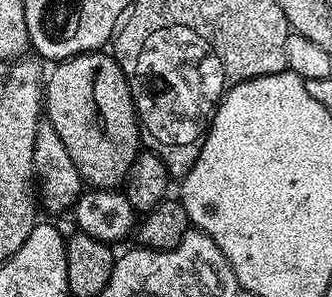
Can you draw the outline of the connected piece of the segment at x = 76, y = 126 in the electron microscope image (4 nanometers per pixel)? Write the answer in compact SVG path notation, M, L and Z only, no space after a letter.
M106 51L83 52L69 60L54 65L51 77L45 80L45 117L57 130L62 144L69 150L80 177L92 189L115 190L126 181L135 159L141 151L141 125L135 111L135 99L131 96L131 84L114 55Z

